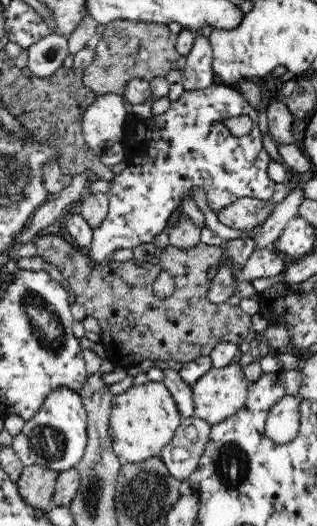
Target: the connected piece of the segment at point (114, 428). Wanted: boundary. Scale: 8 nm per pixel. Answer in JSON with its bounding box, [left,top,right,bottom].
[108,381,181,463]

